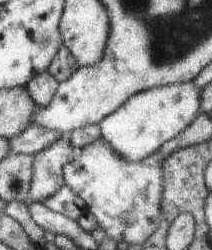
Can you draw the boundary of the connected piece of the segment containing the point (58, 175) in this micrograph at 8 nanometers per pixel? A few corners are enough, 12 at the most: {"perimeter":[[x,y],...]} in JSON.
{"perimeter":[[68,138],[34,155],[31,202],[64,186],[62,170],[77,154]]}

